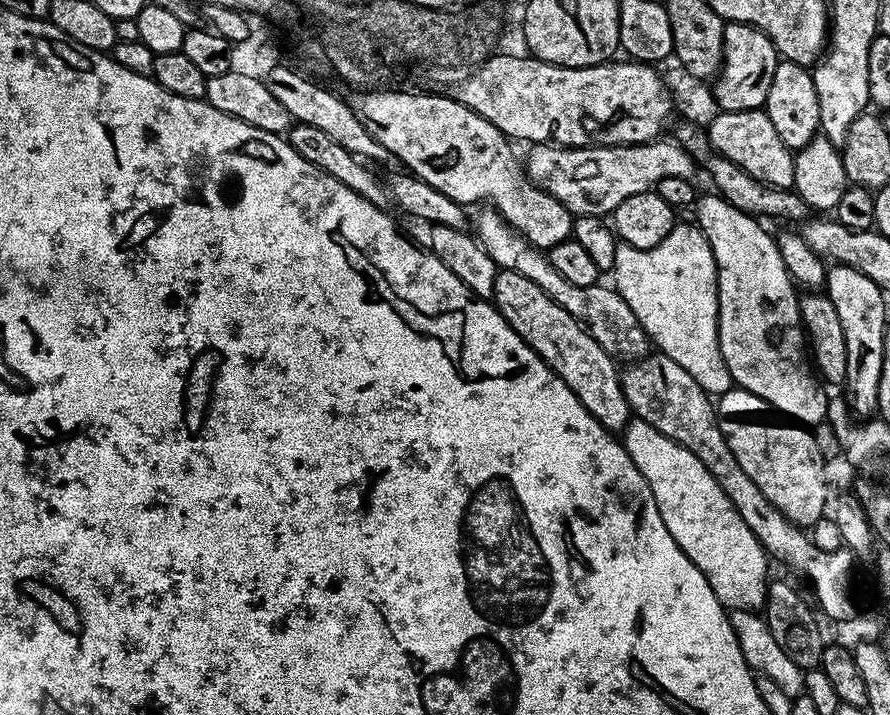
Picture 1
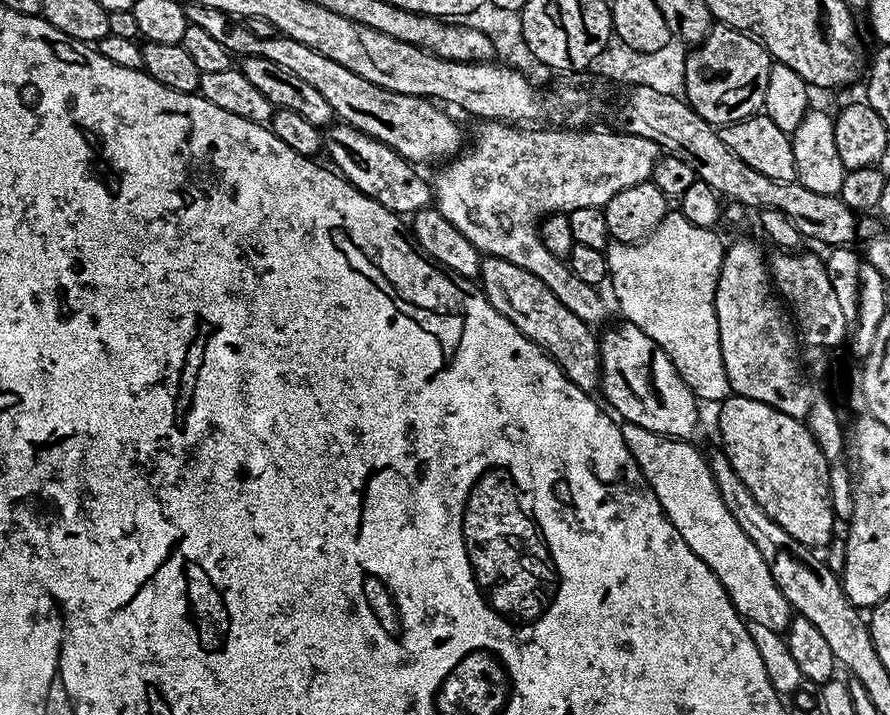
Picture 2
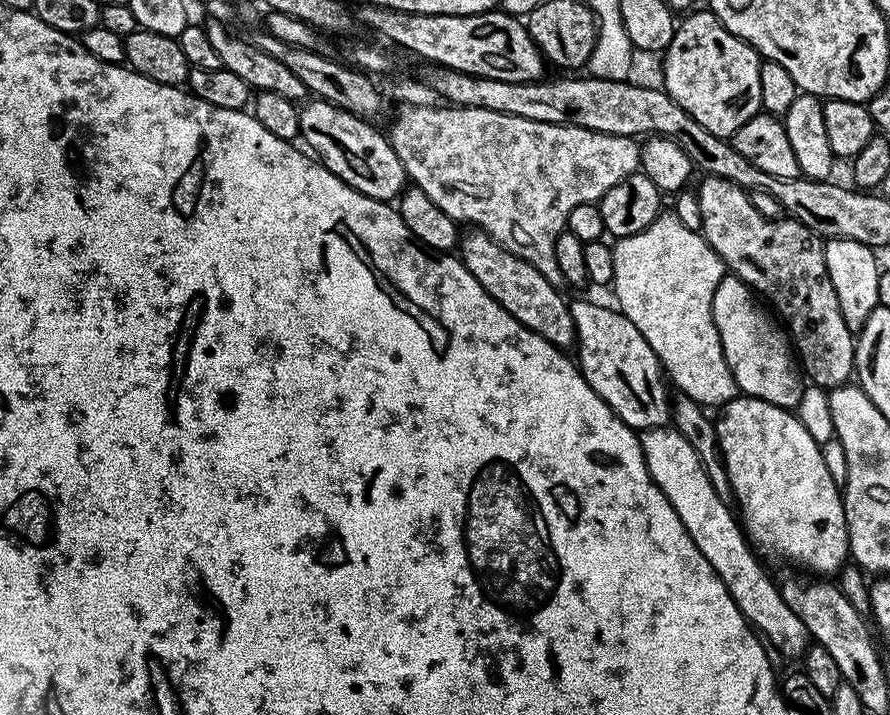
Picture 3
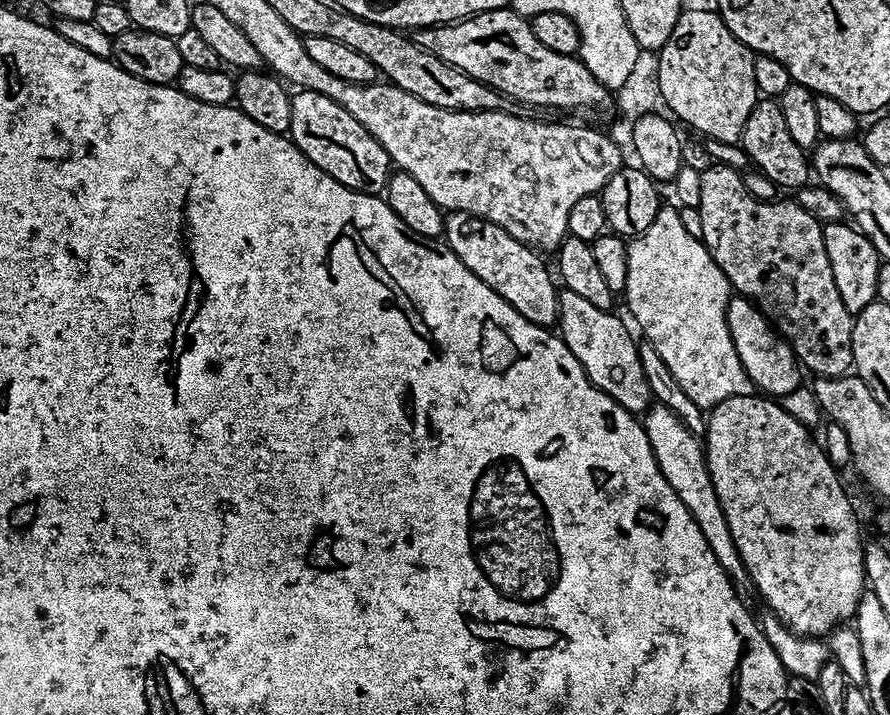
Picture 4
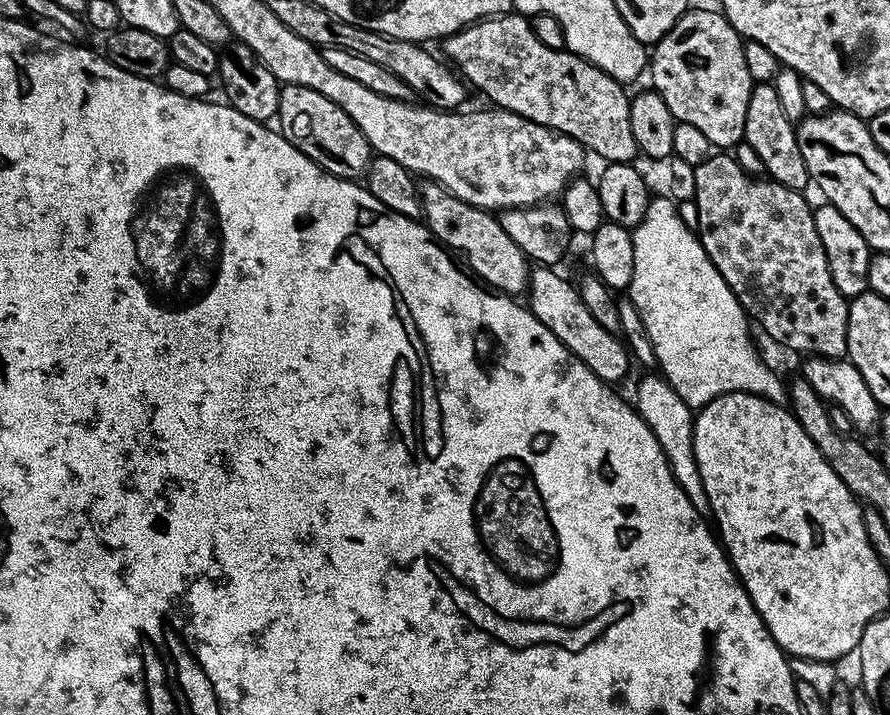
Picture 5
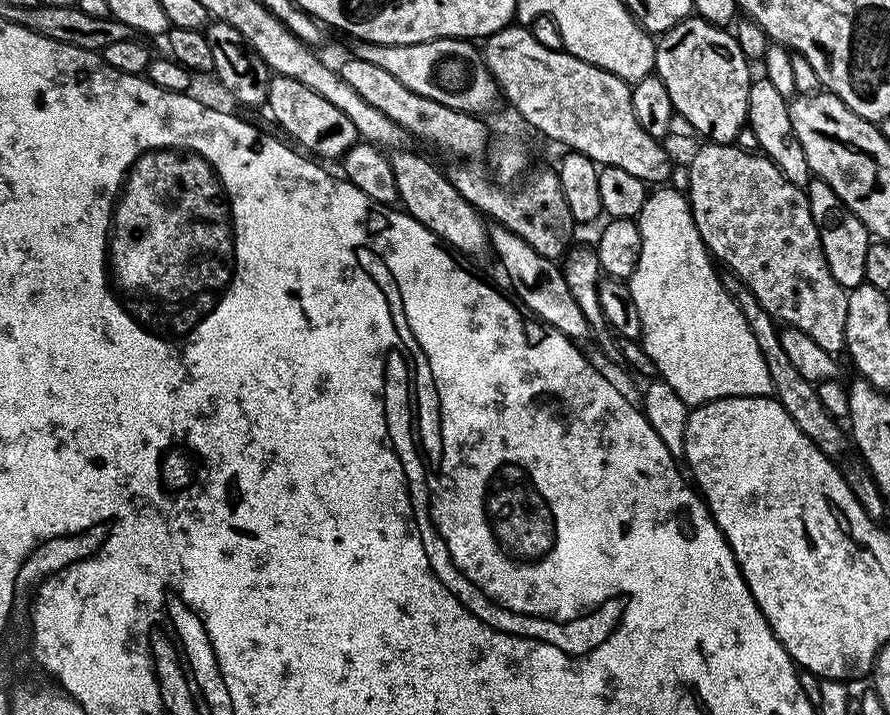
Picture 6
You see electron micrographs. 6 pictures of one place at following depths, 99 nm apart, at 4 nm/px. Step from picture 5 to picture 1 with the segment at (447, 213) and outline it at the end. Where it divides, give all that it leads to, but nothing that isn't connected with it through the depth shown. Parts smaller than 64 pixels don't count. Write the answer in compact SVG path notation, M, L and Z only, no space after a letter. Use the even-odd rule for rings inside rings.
M514 270L497 271L490 300L510 327L556 371L566 386L570 386L593 418L609 432L623 433L630 419L630 409L620 384L621 369L616 369L617 361L598 346L587 327L566 314L566 310L553 302L537 284L530 282L530 278L514 274Z

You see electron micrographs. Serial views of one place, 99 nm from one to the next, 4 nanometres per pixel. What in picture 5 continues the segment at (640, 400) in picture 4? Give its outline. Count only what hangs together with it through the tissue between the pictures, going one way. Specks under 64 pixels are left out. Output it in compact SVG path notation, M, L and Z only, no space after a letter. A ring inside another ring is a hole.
M536 266L531 269L526 289L527 307L551 330L578 359L598 378L606 382L617 382L628 372L630 353L619 335L609 332L590 314L583 304L577 285L563 280L552 266Z

